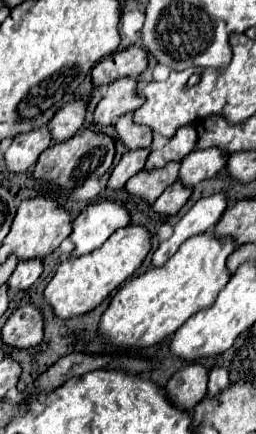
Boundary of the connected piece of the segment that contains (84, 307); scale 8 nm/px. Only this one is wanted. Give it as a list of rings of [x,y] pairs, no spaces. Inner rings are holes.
[[[122,227],[114,231],[108,241],[90,255],[70,257],[60,263],[56,275],[44,289],[44,301],[52,307],[58,319],[80,317],[96,309],[114,289],[118,289],[126,279],[130,279],[136,269],[142,265],[144,257],[150,251],[150,235],[144,227]]]

